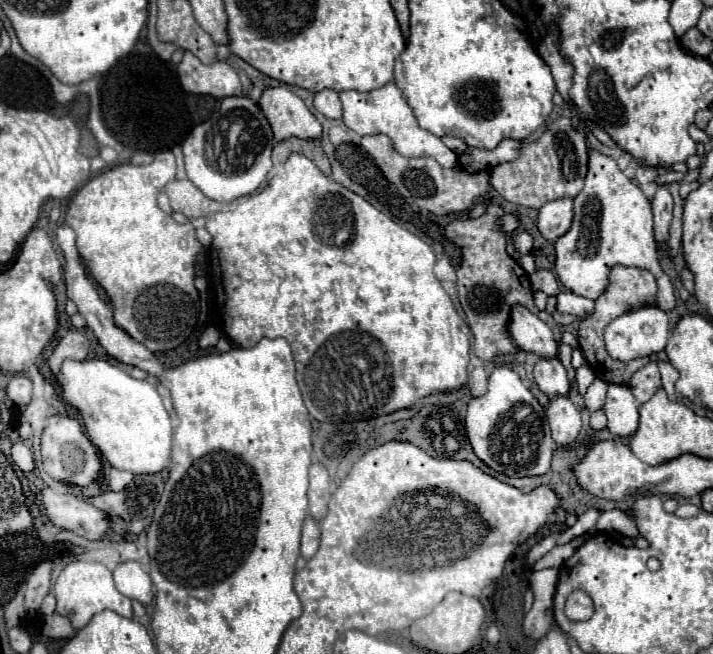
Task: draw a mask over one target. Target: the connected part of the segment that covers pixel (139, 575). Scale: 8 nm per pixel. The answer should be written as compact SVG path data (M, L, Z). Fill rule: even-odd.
M123 562L113 570L115 586L121 594L125 594L131 600L139 600L145 606L153 598L153 588L151 588L151 578L143 570L139 562Z

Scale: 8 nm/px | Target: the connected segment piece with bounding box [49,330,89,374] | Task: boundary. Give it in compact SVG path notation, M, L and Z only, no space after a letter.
M71 330L71 332L67 332L59 340L59 344L55 346L55 350L53 350L51 358L49 358L51 372L57 374L61 364L63 364L63 360L67 360L67 358L85 360L87 354L89 354L89 340L87 340L87 336L83 332L79 332L79 330Z

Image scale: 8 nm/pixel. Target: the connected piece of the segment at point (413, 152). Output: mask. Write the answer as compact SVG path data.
M389 82L377 90L371 92L357 92L357 90L345 90L339 94L343 102L343 122L347 128L357 132L359 136L369 136L369 134L385 134L393 140L393 146L401 156L431 156L437 162L441 162L445 168L453 166L457 162L457 154L449 150L441 138L435 134L419 128L413 110L409 108L407 100L403 98L401 90Z

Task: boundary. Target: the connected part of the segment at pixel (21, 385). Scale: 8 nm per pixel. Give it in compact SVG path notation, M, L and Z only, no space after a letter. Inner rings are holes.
M15 374L7 384L7 398L11 402L15 402L17 406L29 404L31 402L31 392L33 392L33 384L23 374Z

